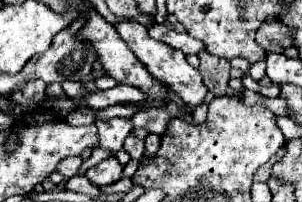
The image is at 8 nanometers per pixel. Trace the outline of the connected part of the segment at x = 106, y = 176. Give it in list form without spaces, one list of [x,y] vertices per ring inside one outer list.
[[[108,157],[104,161],[100,161],[98,165],[90,167],[84,175],[94,183],[94,185],[110,185],[114,181],[118,181],[122,177],[122,165],[118,163],[118,159]]]

